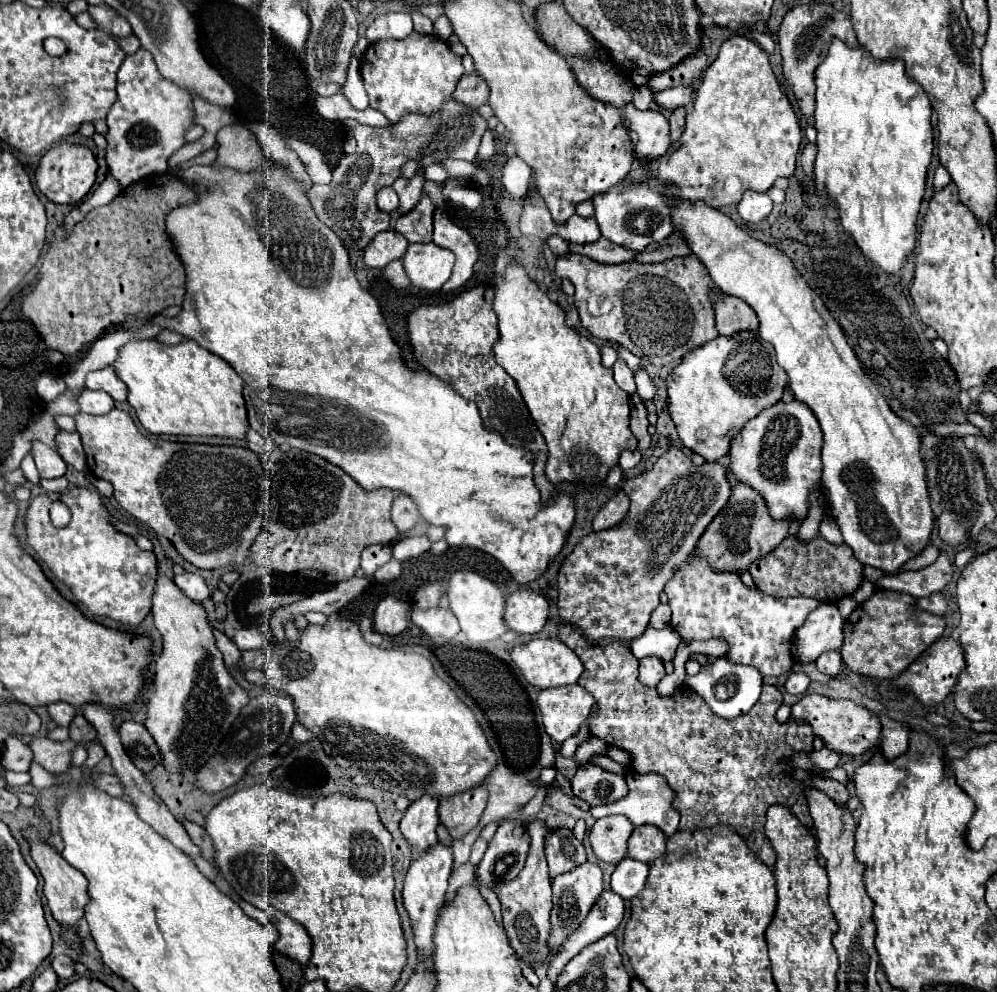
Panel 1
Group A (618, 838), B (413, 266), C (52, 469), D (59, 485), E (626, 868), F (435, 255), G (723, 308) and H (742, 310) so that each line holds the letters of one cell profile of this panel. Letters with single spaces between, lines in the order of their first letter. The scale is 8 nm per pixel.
A
B F
C
D
E
G H

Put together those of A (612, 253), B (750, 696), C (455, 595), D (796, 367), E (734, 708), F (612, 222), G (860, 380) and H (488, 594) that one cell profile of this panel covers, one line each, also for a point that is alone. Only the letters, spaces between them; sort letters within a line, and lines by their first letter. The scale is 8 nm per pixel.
A
B E
C H
D G
F

